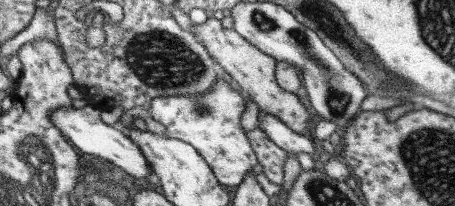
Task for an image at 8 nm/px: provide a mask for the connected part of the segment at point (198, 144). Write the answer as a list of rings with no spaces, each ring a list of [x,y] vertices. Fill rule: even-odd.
[[[221,75],[216,76],[214,86],[204,92],[204,94],[186,94],[186,96],[161,96],[152,98],[149,106],[149,112],[154,121],[160,123],[166,128],[165,134],[172,139],[179,139],[192,146],[196,153],[204,160],[204,163],[213,172],[217,182],[227,189],[235,188],[240,182],[243,182],[244,176],[255,166],[256,160],[245,138],[243,129],[240,125],[240,117],[245,109],[246,101],[250,100],[242,91],[237,92],[225,82]]]

